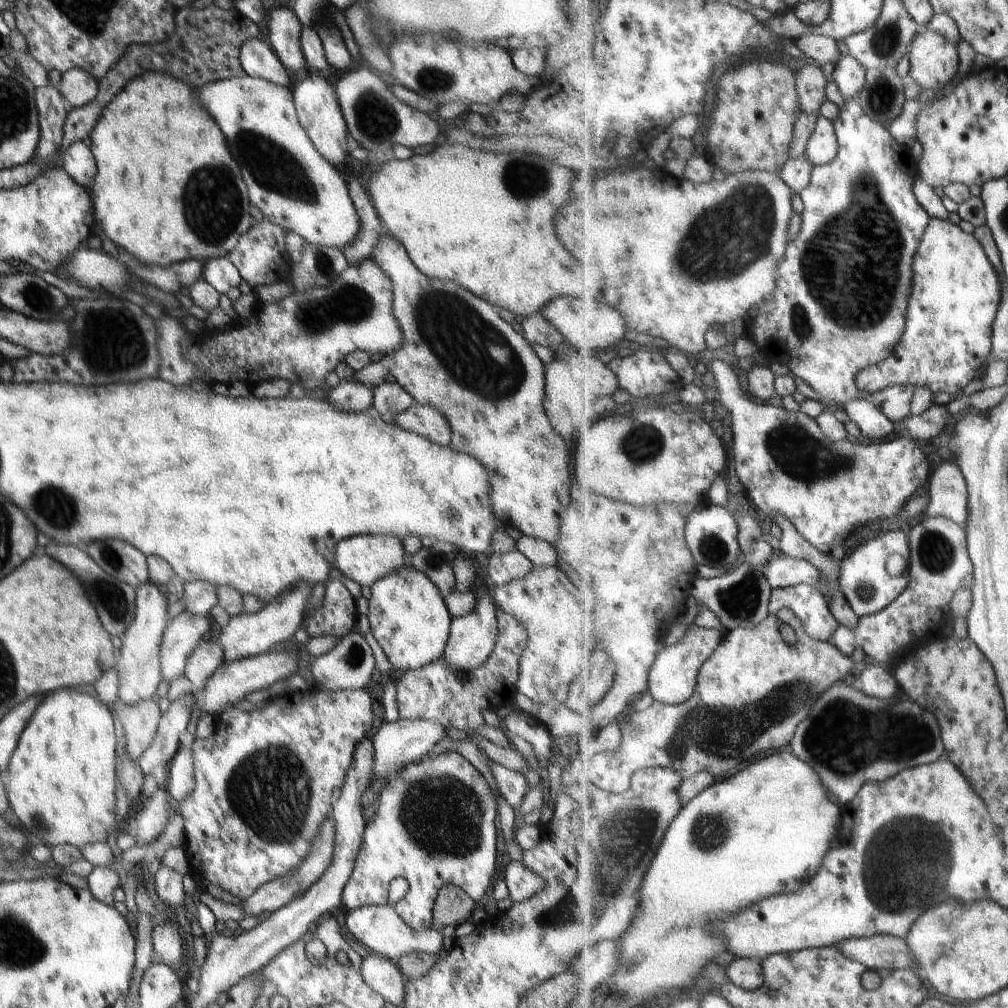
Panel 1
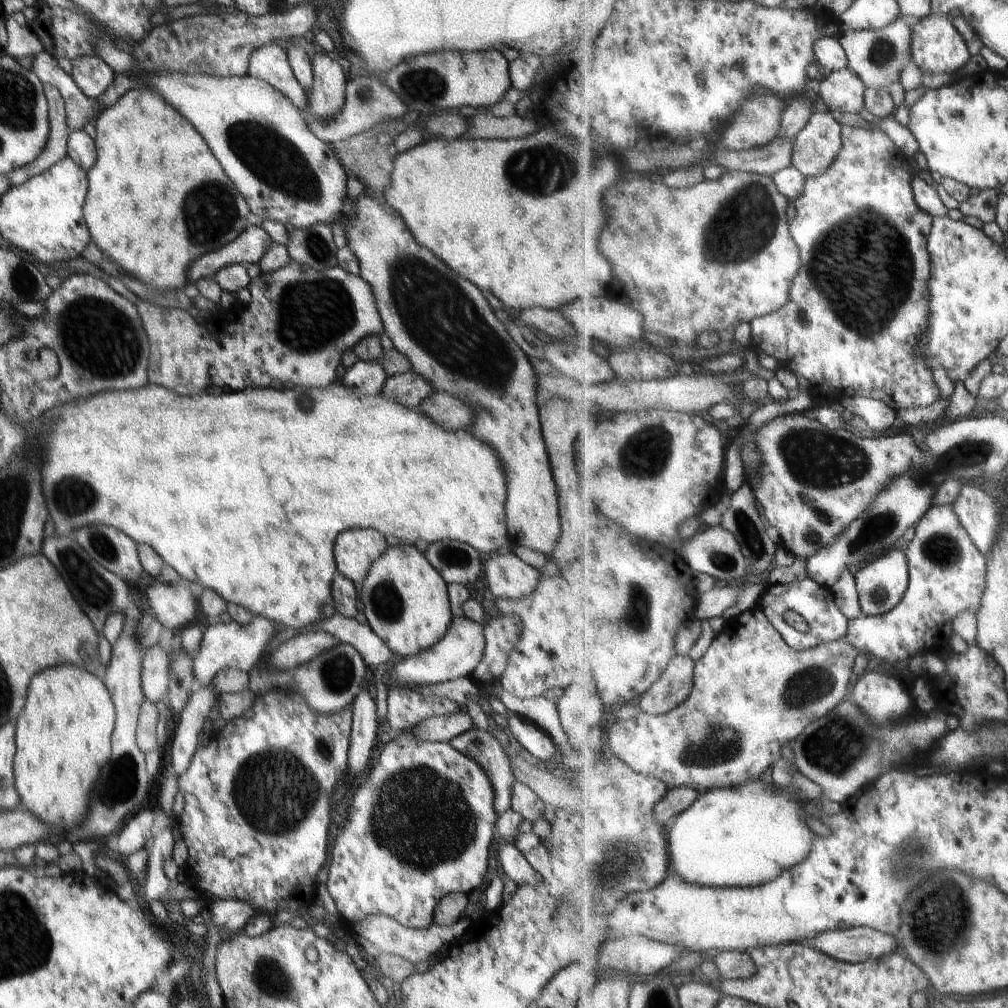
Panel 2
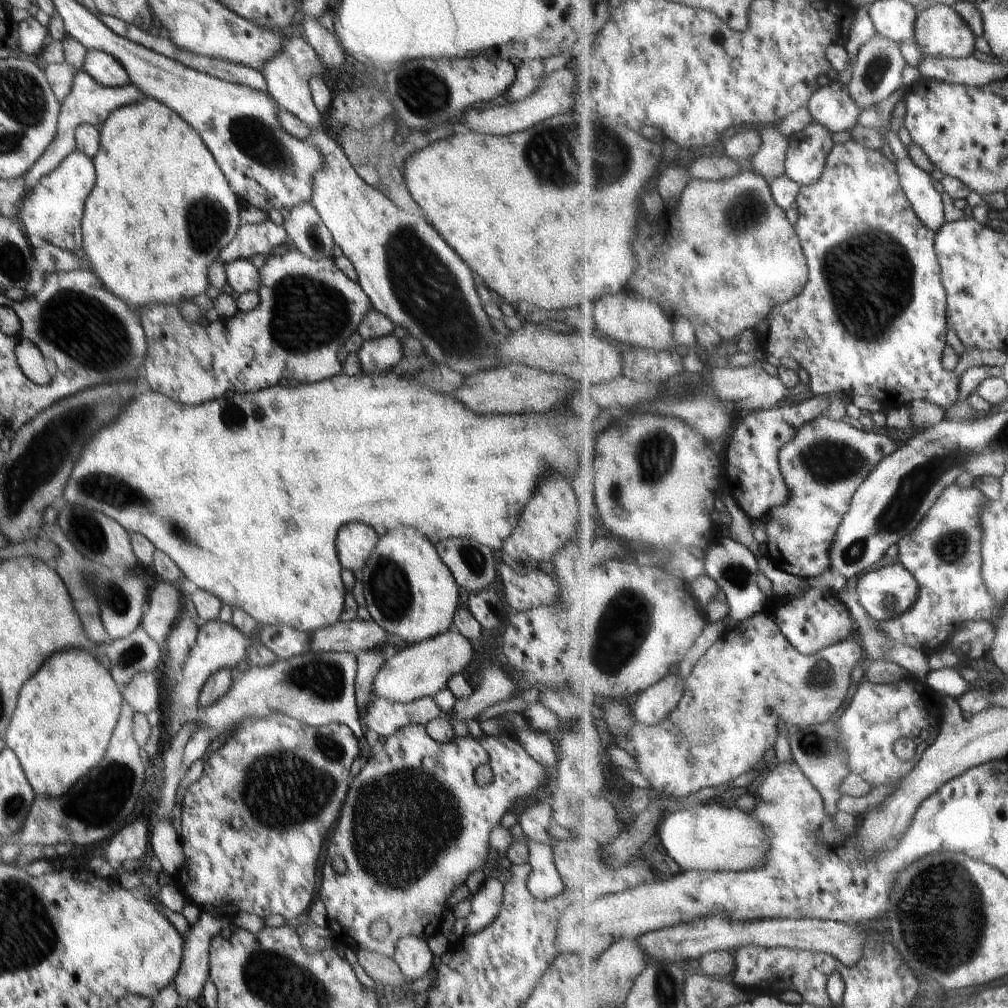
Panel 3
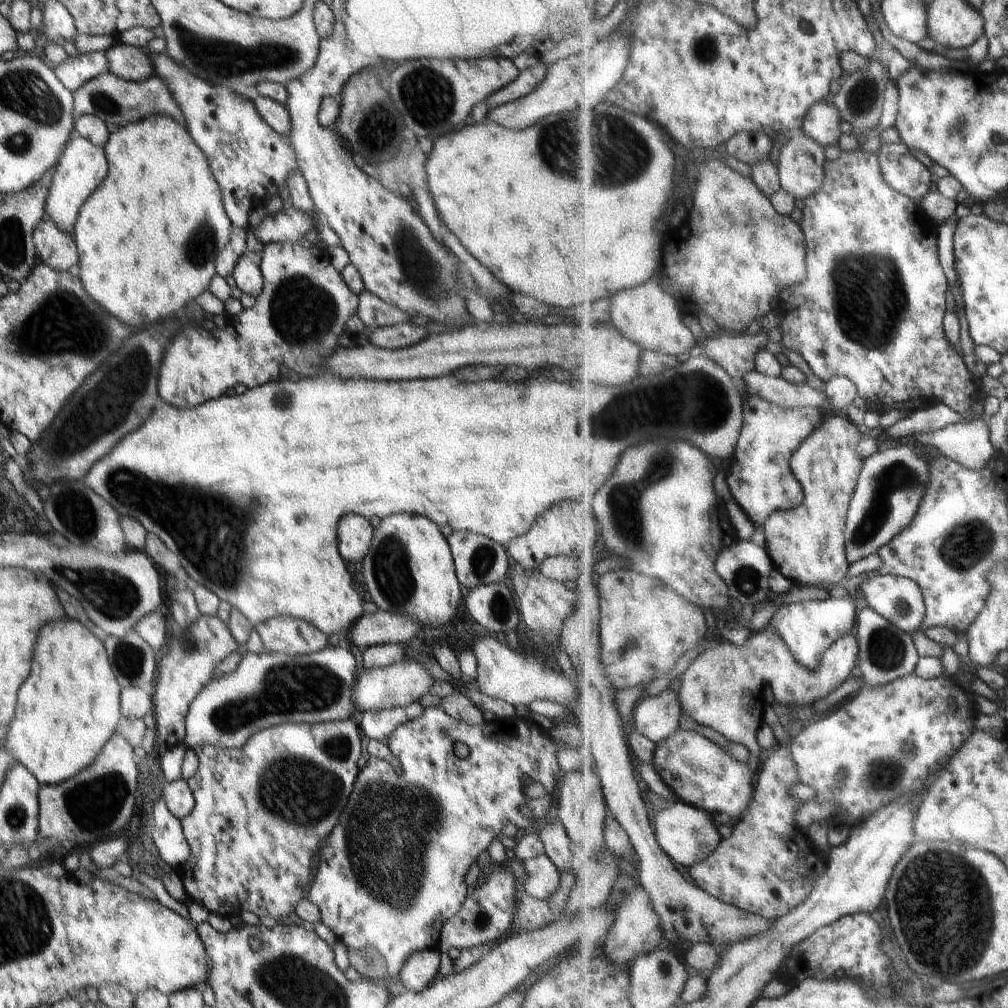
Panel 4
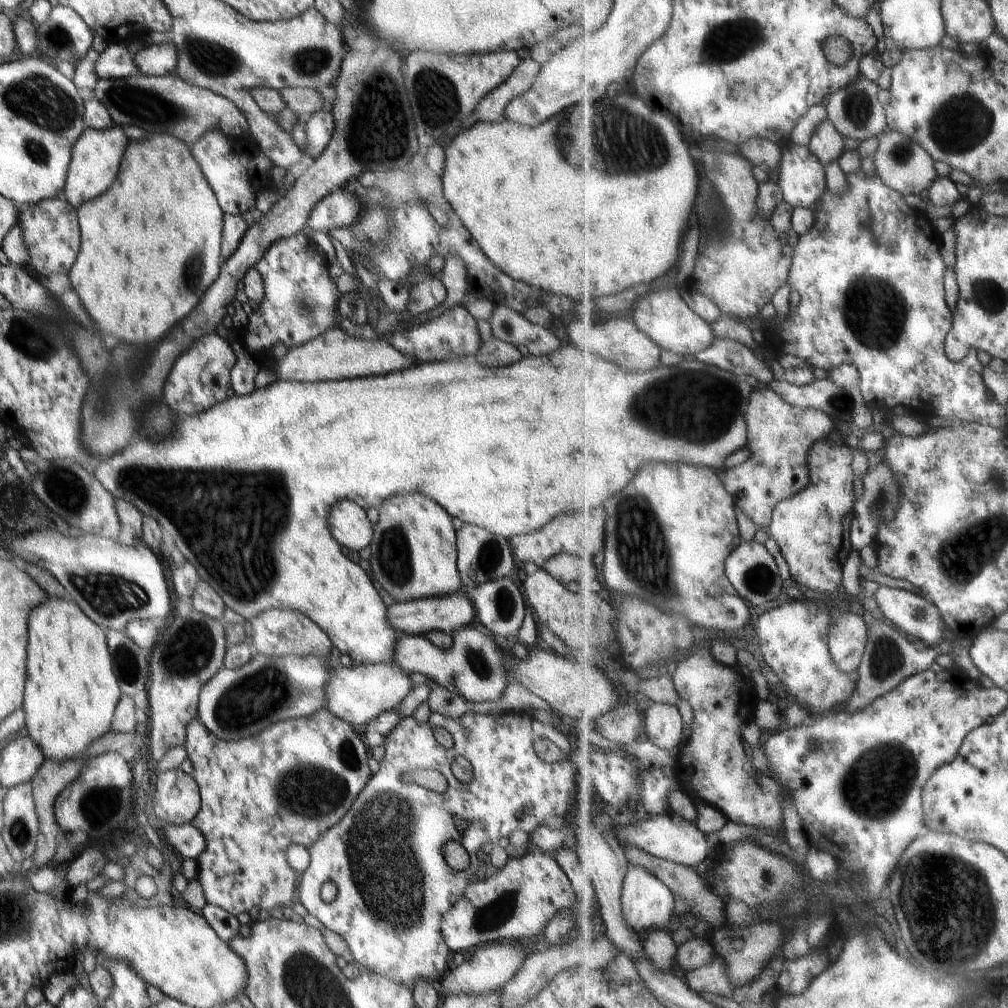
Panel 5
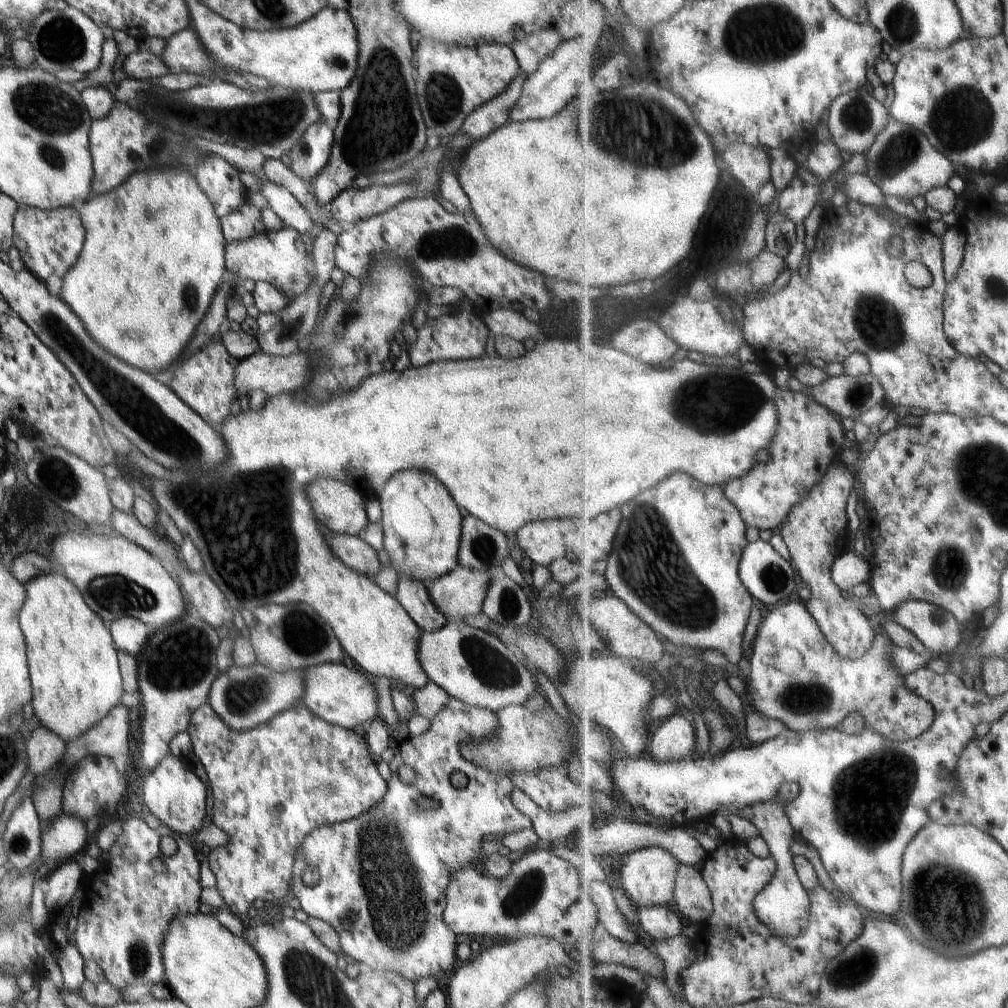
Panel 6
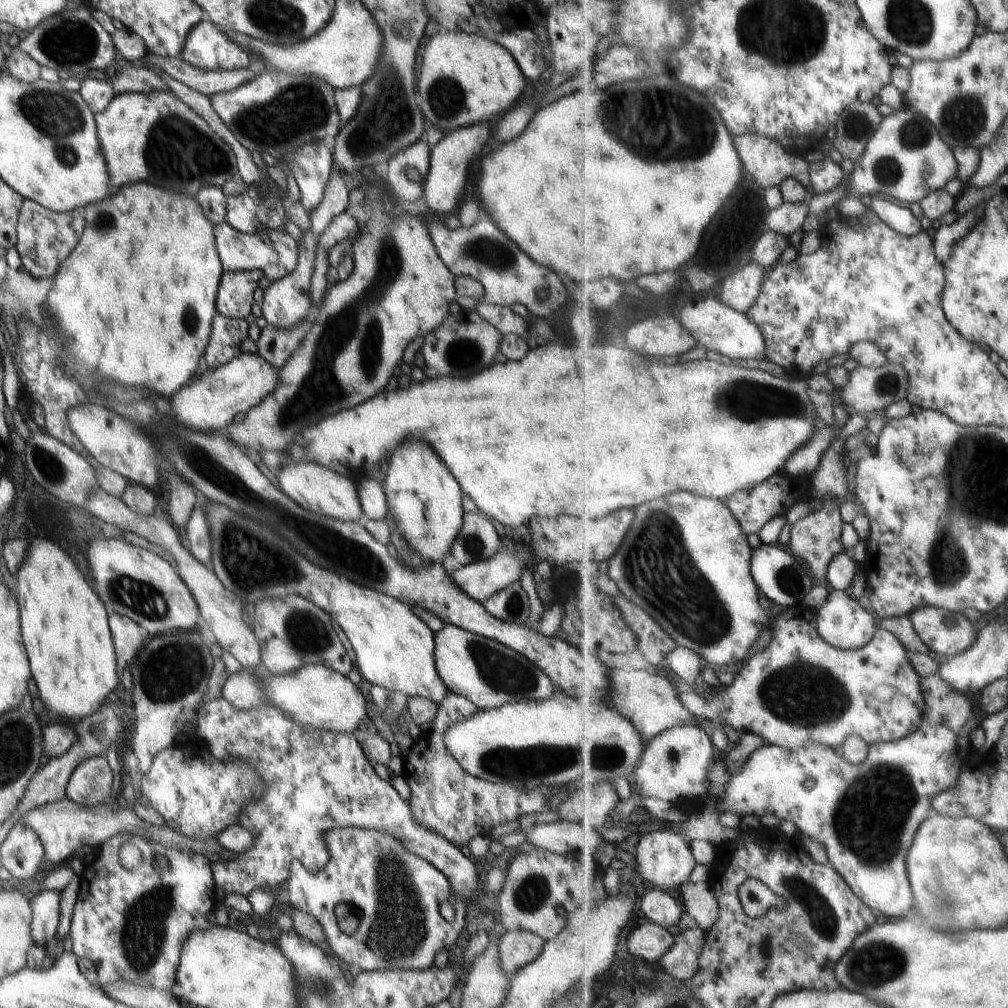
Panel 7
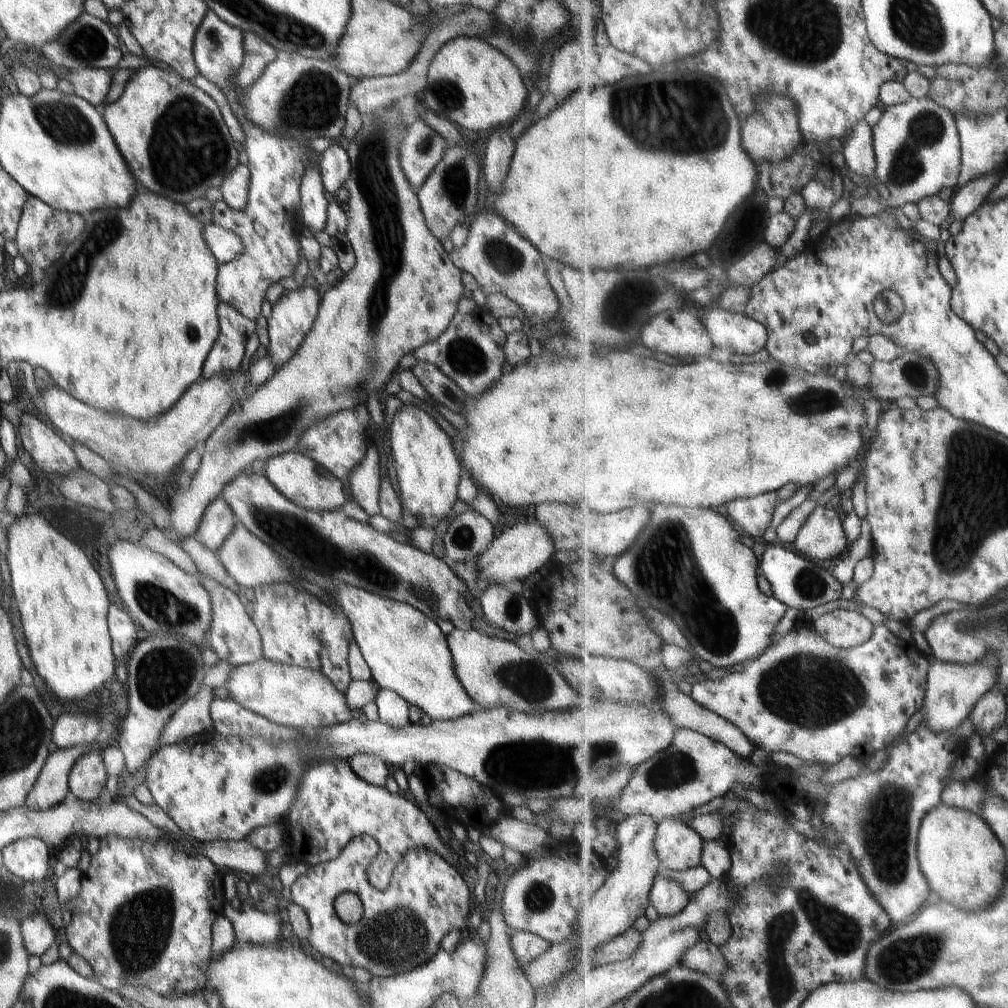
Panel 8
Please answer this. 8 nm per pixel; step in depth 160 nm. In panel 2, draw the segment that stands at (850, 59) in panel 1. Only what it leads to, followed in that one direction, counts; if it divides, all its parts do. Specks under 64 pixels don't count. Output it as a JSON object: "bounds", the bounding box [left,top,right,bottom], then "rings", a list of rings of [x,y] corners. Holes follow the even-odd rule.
{"bounds":[820,67,867,114],"rings":[[[851,67],[833,71],[821,84],[820,96],[832,110],[861,114],[865,106],[867,84]]]}

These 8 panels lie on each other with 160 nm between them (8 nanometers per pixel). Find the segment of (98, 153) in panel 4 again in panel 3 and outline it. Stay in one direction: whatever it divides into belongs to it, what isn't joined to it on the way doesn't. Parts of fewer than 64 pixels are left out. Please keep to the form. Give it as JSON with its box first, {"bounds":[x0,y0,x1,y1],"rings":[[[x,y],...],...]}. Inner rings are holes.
{"bounds":[17,149,96,252],"rings":[[[74,149],[62,162],[48,174],[45,174],[30,189],[23,200],[17,218],[26,238],[32,234],[40,236],[46,243],[62,250],[73,252],[82,246],[81,220],[86,199],[96,182],[93,159],[82,151]]]}

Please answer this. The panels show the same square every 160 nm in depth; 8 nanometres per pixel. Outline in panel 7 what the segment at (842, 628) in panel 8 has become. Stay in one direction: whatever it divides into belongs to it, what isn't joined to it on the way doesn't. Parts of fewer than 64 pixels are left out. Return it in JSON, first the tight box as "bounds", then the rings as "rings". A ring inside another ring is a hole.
{"bounds":[818,587,877,650],"rings":[[[832,587],[829,597],[818,610],[821,635],[839,649],[858,650],[877,636],[876,618],[848,592]]]}

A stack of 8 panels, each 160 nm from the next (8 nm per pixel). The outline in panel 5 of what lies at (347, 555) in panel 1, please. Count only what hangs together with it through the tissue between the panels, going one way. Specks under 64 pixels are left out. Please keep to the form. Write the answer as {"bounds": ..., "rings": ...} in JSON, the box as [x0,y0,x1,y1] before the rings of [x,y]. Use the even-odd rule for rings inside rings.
{"bounds":[328,500,373,552],"rings":[[[348,500],[332,506],[328,526],[336,542],[354,552],[368,548],[373,539],[373,526],[368,520],[366,510]]]}

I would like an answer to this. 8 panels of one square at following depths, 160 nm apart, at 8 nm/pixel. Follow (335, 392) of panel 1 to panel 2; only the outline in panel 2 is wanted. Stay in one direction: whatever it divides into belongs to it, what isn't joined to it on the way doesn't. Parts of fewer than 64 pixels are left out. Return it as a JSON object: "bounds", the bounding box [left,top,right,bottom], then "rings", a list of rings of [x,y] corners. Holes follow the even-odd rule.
{"bounds":[342,361,388,397],"rings":[[[356,361],[353,367],[346,370],[342,384],[353,388],[358,397],[381,394],[388,376],[384,372],[382,361],[362,362]]]}

